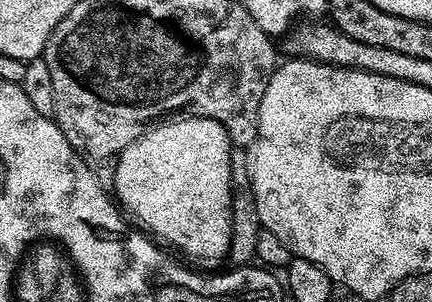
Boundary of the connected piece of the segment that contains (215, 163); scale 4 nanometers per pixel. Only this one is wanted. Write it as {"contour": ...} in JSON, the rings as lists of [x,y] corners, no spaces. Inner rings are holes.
{"contour":[[[194,113],[188,116],[188,119],[172,118],[175,119],[172,123],[163,121],[158,125],[148,126],[134,142],[122,151],[119,155],[117,169],[114,171],[113,193],[118,204],[143,222],[142,226],[156,240],[164,239],[164,241],[159,241],[166,244],[168,248],[176,247],[181,254],[188,255],[191,259],[200,259],[203,263],[211,263],[214,259],[223,261],[227,259],[233,233],[231,139],[227,136],[226,129],[223,128],[226,126],[220,120]]]}

